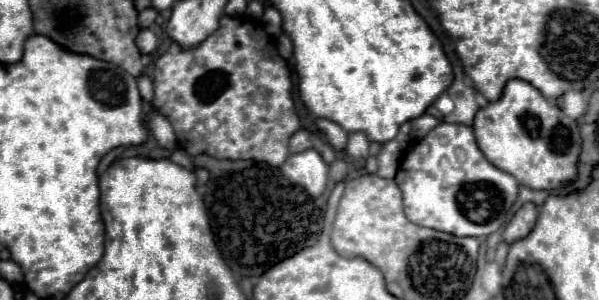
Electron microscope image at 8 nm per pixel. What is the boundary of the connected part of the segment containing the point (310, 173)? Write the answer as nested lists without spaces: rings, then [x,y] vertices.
[[[302,151],[296,155],[290,155],[286,163],[280,167],[284,177],[300,187],[304,187],[312,197],[318,197],[326,189],[328,181],[328,165],[320,157],[318,151]]]

